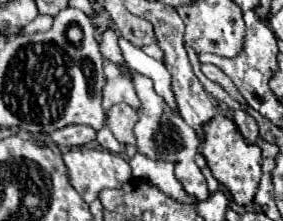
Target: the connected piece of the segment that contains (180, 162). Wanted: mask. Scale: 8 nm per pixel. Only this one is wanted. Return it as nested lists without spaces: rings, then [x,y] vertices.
[[[127,72],[127,78],[133,82],[135,92],[141,100],[141,106],[137,108],[139,122],[135,126],[137,152],[143,152],[145,156],[155,156],[155,160],[175,160],[175,178],[183,184],[183,188],[187,188],[187,192],[191,192],[191,196],[199,196],[199,200],[203,200],[203,196],[209,196],[209,190],[201,168],[195,164],[199,148],[197,132],[181,118],[181,114],[171,112],[171,108],[163,104],[163,98],[153,90],[153,84],[151,80],[147,80],[147,76],[135,76],[135,72]]]

